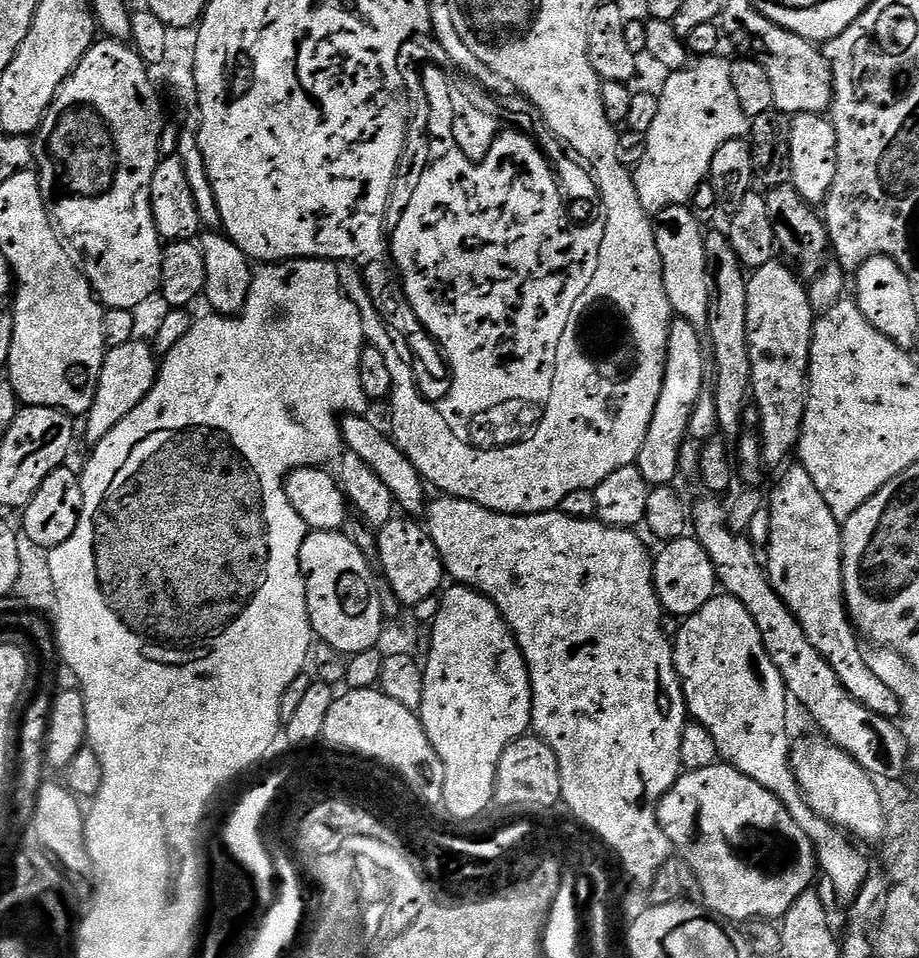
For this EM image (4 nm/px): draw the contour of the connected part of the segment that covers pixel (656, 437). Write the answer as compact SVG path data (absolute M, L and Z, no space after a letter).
M673 319L664 363L662 392L658 394L658 402L654 406L654 418L650 418L646 442L642 442L642 450L635 462L649 486L668 486L673 483L672 479L680 476L679 456L689 439L688 423L694 414L701 389L700 337L690 322Z

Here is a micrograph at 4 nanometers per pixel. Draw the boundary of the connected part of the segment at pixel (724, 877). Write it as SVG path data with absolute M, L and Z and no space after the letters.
M717 762L706 766L706 770L684 772L676 779L672 789L661 798L660 804L656 808L656 813L658 814L658 822L662 826L666 838L670 838L673 849L680 850L680 848L684 848L684 860L691 869L695 883L697 885L700 883L701 897L699 896L699 899L704 907L709 912L714 912L725 920L743 922L763 918L773 922L779 921L794 905L795 900L803 892L809 891L813 887L814 881L817 879L818 865L816 863L816 851L812 849L812 840L806 838L806 834L802 834L798 822L794 822L794 818L790 818L786 806L782 806L782 802L778 802L778 798L774 798L774 794L770 794L770 790L758 786L758 782L746 778L746 774L742 774L736 768L731 768L729 764Z

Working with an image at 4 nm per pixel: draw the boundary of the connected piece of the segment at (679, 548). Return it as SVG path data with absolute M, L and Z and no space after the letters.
M688 534L680 540L667 541L661 548L664 549L655 553L652 566L652 581L656 587L656 596L660 599L660 607L670 616L693 616L717 595L718 581L714 562L710 562L710 554L706 554L700 541Z

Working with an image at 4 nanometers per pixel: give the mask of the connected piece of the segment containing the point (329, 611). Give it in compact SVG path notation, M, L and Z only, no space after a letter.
M309 531L308 537L302 542L300 569L306 582L306 602L312 630L323 643L329 644L334 650L355 654L377 647L380 632L386 625L386 617L380 605L376 589L377 577L372 576L372 568L373 565L362 554L362 550L358 550L355 542L344 535L343 531Z

